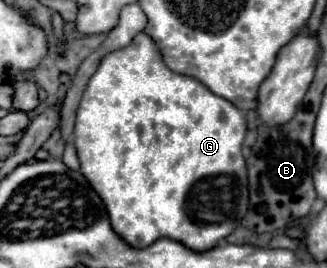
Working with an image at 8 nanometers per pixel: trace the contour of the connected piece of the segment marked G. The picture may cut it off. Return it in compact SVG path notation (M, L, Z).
M144 32L134 36L130 46L114 50L100 60L98 70L90 76L86 90L82 94L80 106L76 110L74 136L76 136L76 152L80 158L82 174L86 176L86 180L92 184L92 188L102 198L102 202L108 210L112 228L134 248L146 248L152 242L156 242L158 238L172 238L172 240L186 244L192 250L204 252L204 250L210 250L212 246L216 246L218 242L222 242L238 226L238 222L244 218L244 212L248 210L248 180L246 180L246 164L244 164L244 156L242 156L242 142L246 136L246 118L232 102L226 102L224 98L212 94L204 84L196 82L194 78L176 74L170 68L164 68L164 58L160 56L156 42Z

